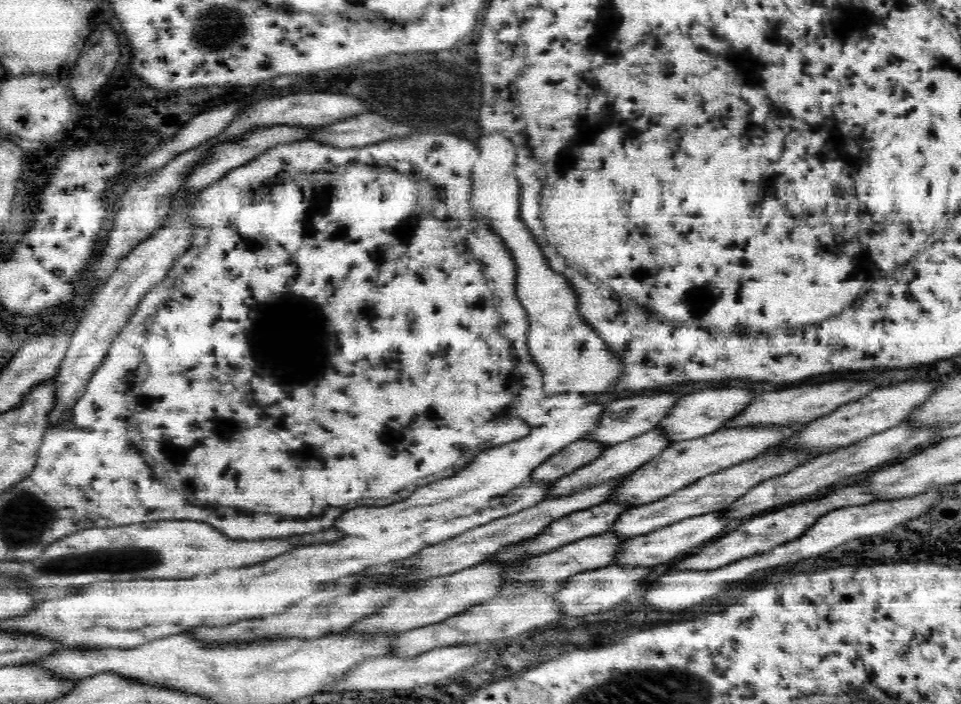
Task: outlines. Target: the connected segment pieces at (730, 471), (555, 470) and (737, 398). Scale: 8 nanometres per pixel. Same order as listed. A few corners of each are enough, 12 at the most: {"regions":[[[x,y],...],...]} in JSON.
{"regions":[[[766,452],[620,514],[632,538],[734,504],[818,454]],[[580,439],[542,462],[530,477],[554,482],[586,466],[604,446]],[[747,387],[682,396],[656,427],[670,444],[722,429],[752,402]]]}

